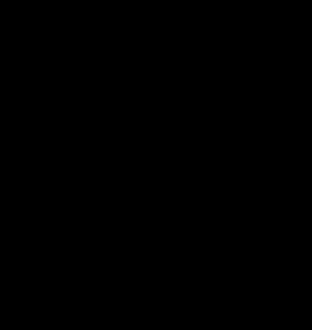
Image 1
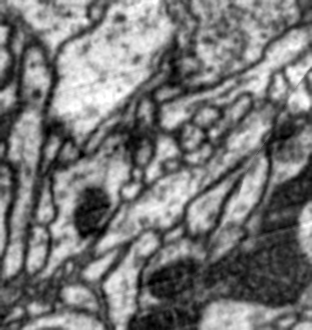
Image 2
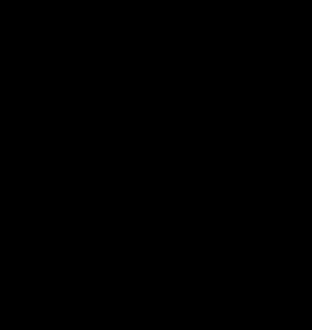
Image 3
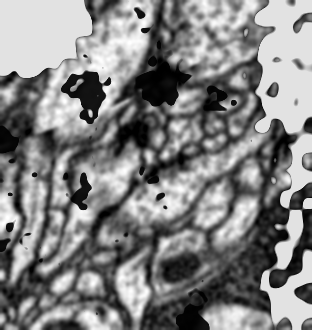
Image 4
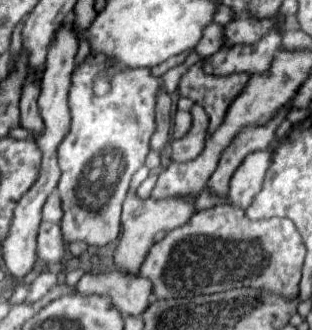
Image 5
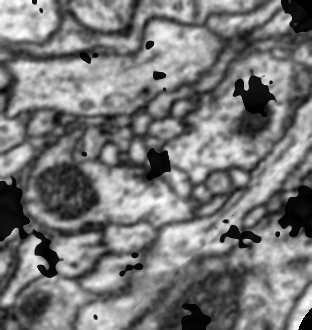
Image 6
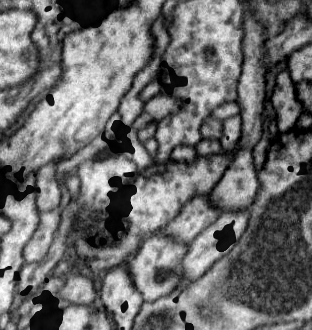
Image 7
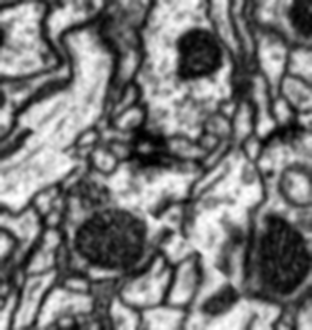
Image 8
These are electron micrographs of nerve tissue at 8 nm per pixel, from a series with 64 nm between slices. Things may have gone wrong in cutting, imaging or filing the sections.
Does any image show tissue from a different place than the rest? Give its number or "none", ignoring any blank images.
none

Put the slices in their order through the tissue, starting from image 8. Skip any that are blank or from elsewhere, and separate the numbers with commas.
8, 6, 7, 4, 2, 5

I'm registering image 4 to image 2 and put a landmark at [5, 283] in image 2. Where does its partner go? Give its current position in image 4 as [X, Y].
[20, 268]

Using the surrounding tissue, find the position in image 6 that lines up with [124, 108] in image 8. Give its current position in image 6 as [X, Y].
[159, 118]

